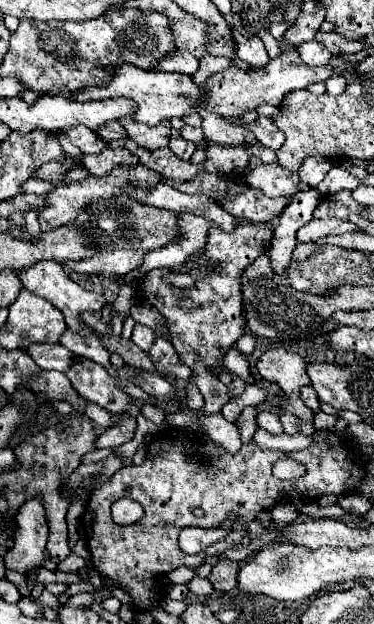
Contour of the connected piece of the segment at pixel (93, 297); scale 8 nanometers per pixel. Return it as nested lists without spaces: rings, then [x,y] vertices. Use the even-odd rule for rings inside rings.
[[[44,260],[44,262],[38,262],[36,266],[28,268],[28,270],[18,270],[16,272],[18,278],[22,280],[24,288],[30,290],[32,294],[38,294],[46,300],[50,300],[54,306],[58,306],[58,310],[62,310],[62,314],[66,316],[66,324],[68,328],[72,328],[74,332],[80,332],[80,334],[92,334],[92,328],[86,326],[82,320],[80,320],[80,312],[84,310],[92,310],[92,312],[100,312],[106,304],[106,298],[98,292],[88,292],[84,290],[80,284],[72,282],[64,268],[58,264],[58,262],[52,262],[52,260]]]

